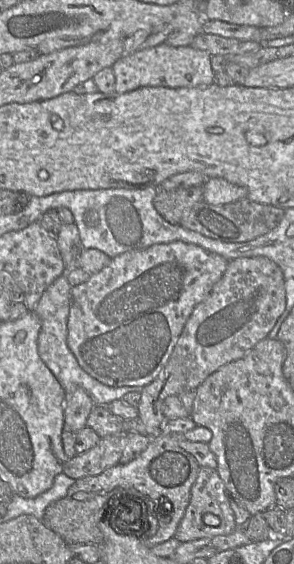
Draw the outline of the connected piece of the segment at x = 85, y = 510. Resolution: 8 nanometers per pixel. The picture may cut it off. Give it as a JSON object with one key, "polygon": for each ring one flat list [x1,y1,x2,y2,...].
{"polygon":[[163,425,163,428,162,428,162,431,155,435,155,436,152,436,151,439,150,439,150,442,147,446,147,448,138,456,136,457,134,460,126,463,126,464,116,464,108,469,106,469,105,471,103,471,101,474,99,475,96,475,96,476,87,476,87,477,83,477,83,478,80,478,80,479,77,479,75,480,75,482,73,483,72,486,70,486,70,488,68,489,68,492,66,494,65,497,63,497,62,499,50,504,45,512,44,512,44,516,43,516,43,519,42,519,42,522,44,523,44,525,49,528,50,530,54,531,56,534,58,534,68,545,70,544,85,544,85,543,92,543,92,544,95,544,97,546,100,547,100,545,102,544,103,542,103,534,102,532,100,531,99,529,99,521,100,521,100,518,101,518,101,514,102,514,102,507,104,506,104,509,109,509,109,508,115,508,115,509,118,509,119,506,119,503,123,502,124,500,127,500,128,499,128,496,132,496,131,499,133,499,135,502,137,502,135,500,136,496,138,497,141,497,142,496,146,496,146,497,149,497,152,499,155,499,155,498,166,498,169,502,170,502,170,506,169,506,169,509,168,511,166,511,166,513,164,511,158,511,155,509,155,505,154,505,154,510,155,510,155,514,156,514,156,517,159,521,159,528,158,528,158,531,151,537,149,538,144,538,144,534,142,536,140,536,140,541,145,544,147,547,149,548,152,548,154,547,155,545,158,545,160,543,163,543,169,539,171,539,172,537,174,537,175,533,176,533,176,530,178,528,178,525,180,524,183,516,184,516,184,513,185,513,185,510,190,502,190,497,191,497,191,488,192,488,192,485,194,484,194,482,196,481,196,478,198,476,198,471,200,469,200,466,198,465,196,459,194,458,194,456,192,456,190,453,188,453,187,451,185,451,184,449,182,449,176,442,176,440,174,439,174,434,177,434,177,433,170,433,168,431,166,431,164,429,164,425]]}

